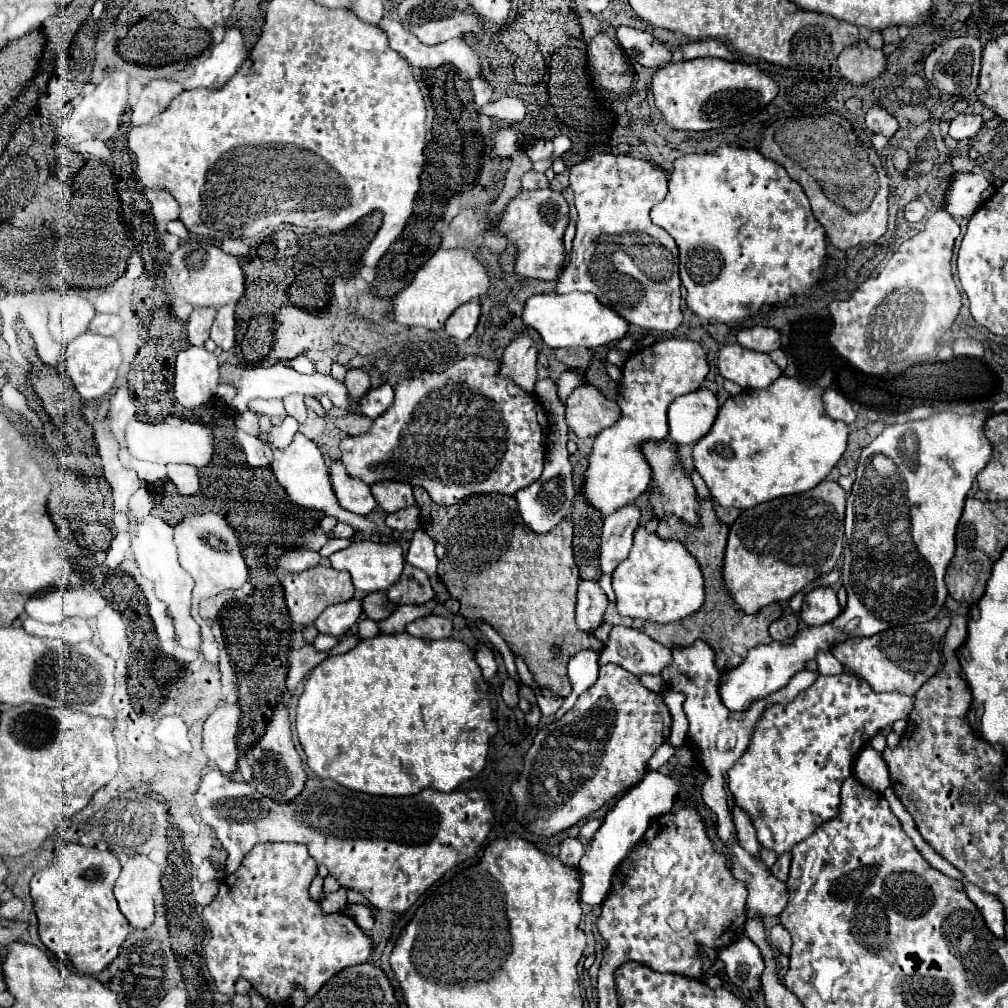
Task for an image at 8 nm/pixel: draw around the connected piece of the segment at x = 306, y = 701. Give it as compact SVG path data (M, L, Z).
M409 633L377 635L373 639L359 641L351 651L347 651L343 655L327 657L323 663L319 663L313 669L311 677L305 683L305 691L299 697L295 727L297 727L299 743L307 755L309 769L323 779L335 779L335 783L339 783L343 787L351 787L353 791L363 791L363 793L371 793L371 795L387 795L387 797L415 795L419 791L431 789L431 787L435 791L453 791L459 783L475 777L485 767L489 739L497 733L497 723L493 719L493 707L491 707L495 697L487 697L489 693L491 693L491 689L485 685L485 681L481 677L481 669L475 661L475 653L463 641L457 641L457 639L429 641L429 639L411 637Z

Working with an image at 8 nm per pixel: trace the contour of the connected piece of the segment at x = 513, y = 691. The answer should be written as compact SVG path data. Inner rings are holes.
M507 677L507 679L503 681L503 685L501 685L501 697L503 697L503 701L505 701L509 707L517 707L519 697L517 697L517 683L515 683L515 679Z

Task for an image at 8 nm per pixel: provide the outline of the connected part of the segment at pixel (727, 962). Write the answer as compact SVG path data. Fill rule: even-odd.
M743 935L741 939L737 939L727 947L717 949L717 955L723 961L725 973L733 985L749 991L755 991L761 987L759 979L765 969L763 955L747 935Z

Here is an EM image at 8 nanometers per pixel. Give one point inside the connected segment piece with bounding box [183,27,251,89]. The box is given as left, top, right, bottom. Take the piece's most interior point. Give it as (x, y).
(214, 71)

